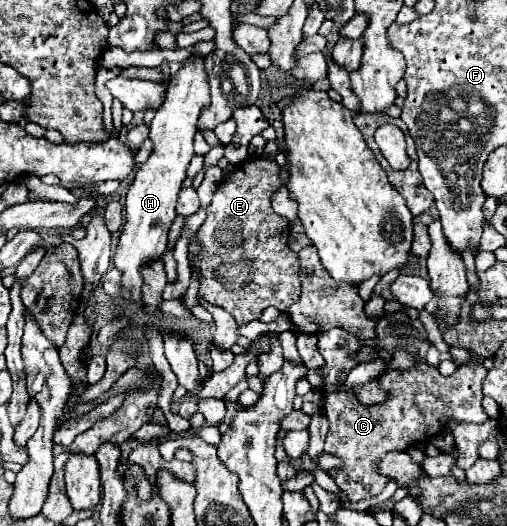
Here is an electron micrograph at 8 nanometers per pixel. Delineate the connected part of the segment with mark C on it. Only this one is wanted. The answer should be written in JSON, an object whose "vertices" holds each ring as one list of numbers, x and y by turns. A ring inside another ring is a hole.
{"vertices":[[333,328,319,334,319,352,327,362,323,366,325,368,323,414,329,420,325,450,329,450,329,454,343,458,345,468,331,474,331,478,353,502,377,496,389,482,389,478,377,472,377,464,383,454,391,450,405,450,413,444,433,438,449,424,449,418,473,424,483,424,489,418,482,406,482,384,487,370,479,362,471,362,471,366,461,366,455,374,447,378,441,376,439,370,429,364,415,364,409,370,387,370,381,374,379,382,385,390,389,390,389,398,377,406,359,406,355,394,337,384,339,372,349,372,359,364,355,358,357,350,359,350,357,338,343,328],[341,338,347,340,347,346,339,346]]}

